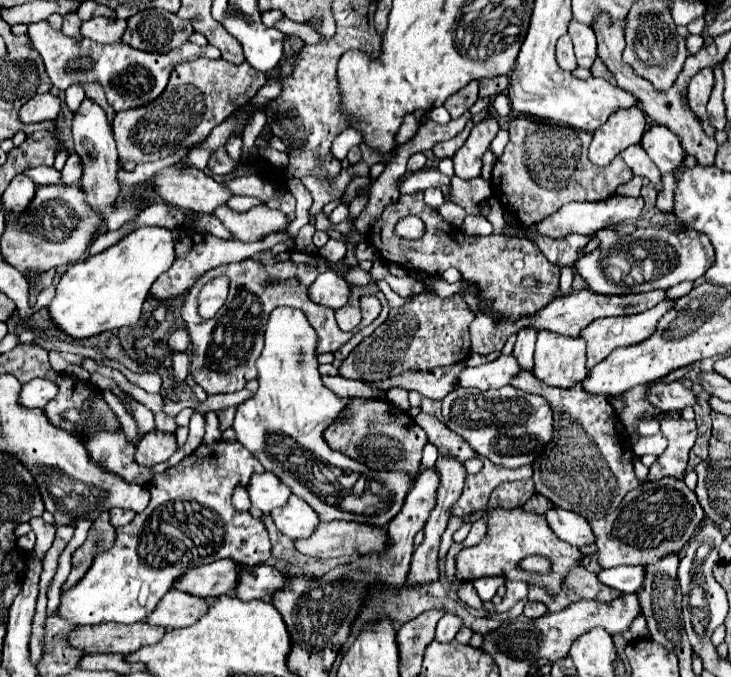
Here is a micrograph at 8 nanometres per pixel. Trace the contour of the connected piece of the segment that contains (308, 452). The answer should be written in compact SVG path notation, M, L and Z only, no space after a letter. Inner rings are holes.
M276 308L266 324L266 344L264 350L256 362L258 366L258 380L260 388L254 398L246 400L244 404L238 406L236 418L234 418L234 432L236 438L260 460L260 464L276 474L282 482L286 482L292 492L308 502L314 512L318 512L320 522L332 522L332 520L348 520L348 522L364 522L364 524L376 524L376 526L386 526L402 508L404 498L408 490L412 488L414 480L422 474L422 470L432 468L436 464L438 452L432 444L426 444L424 448L424 458L416 474L406 474L406 472L374 472L366 468L362 462L350 460L342 452L332 450L324 438L322 432L336 420L336 416L344 410L344 406L352 398L338 398L334 392L330 392L322 382L320 382L320 372L318 372L318 360L314 356L316 350L316 332L308 324L306 316L296 310L296 308ZM366 496L366 504L358 504L358 498Z

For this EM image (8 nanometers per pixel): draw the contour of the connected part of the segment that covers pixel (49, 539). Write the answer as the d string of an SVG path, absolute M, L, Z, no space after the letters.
M32 518L30 520L30 526L34 530L36 536L36 543L34 547L34 553L38 554L40 558L44 558L48 548L51 547L54 542L54 534L56 534L56 526L54 524L46 524L42 518Z

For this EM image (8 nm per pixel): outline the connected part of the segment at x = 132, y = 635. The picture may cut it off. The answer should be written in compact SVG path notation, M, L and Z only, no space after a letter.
M100 624L100 626L78 626L66 640L72 648L84 654L128 654L142 646L158 644L166 628L150 624Z

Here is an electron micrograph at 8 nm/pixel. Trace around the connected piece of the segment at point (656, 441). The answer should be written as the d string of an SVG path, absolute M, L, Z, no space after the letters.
M658 432L650 438L638 438L634 444L632 444L632 450L638 458L642 458L644 454L654 454L654 456L660 456L664 450L666 450L666 438Z

